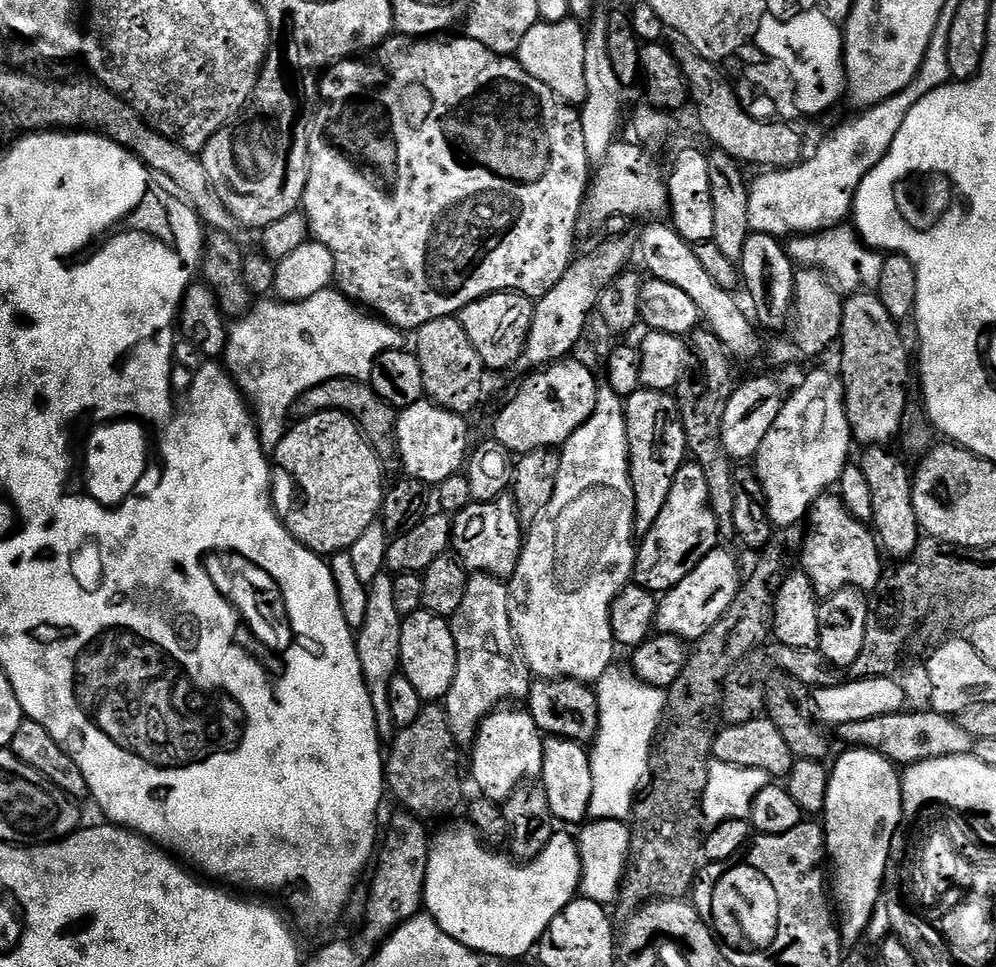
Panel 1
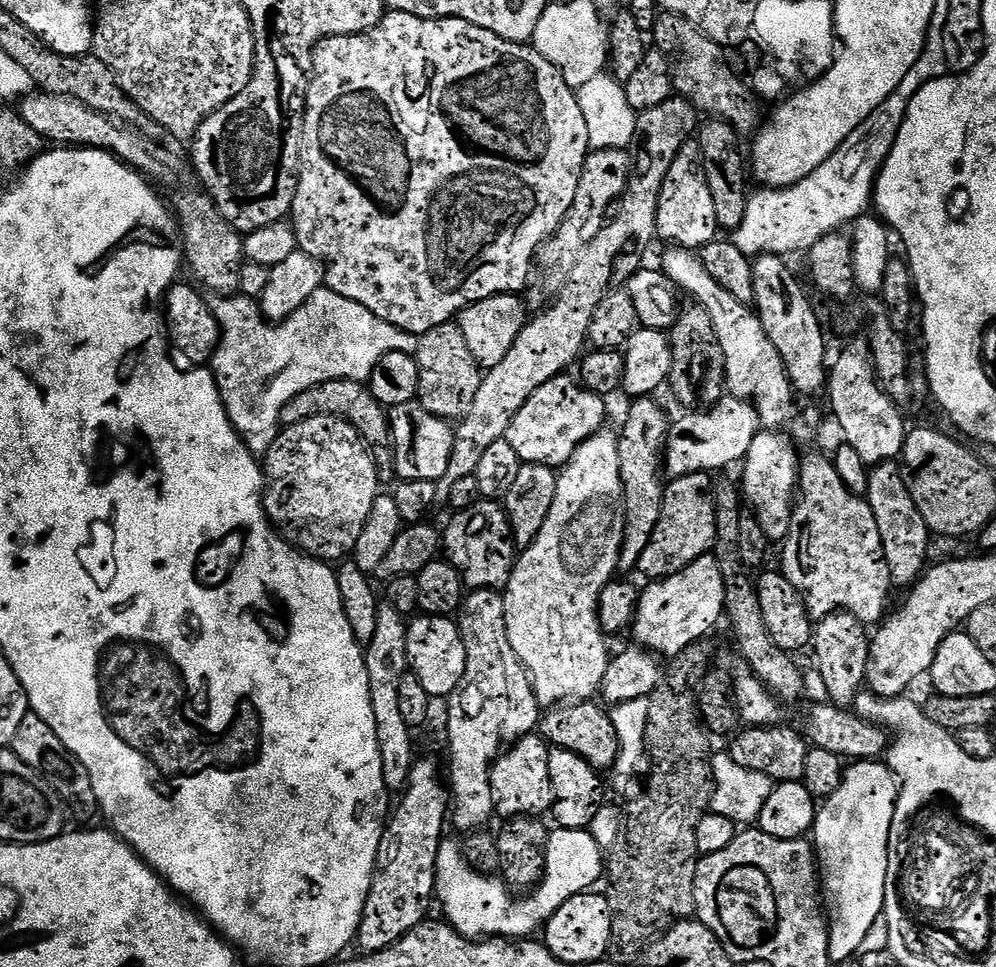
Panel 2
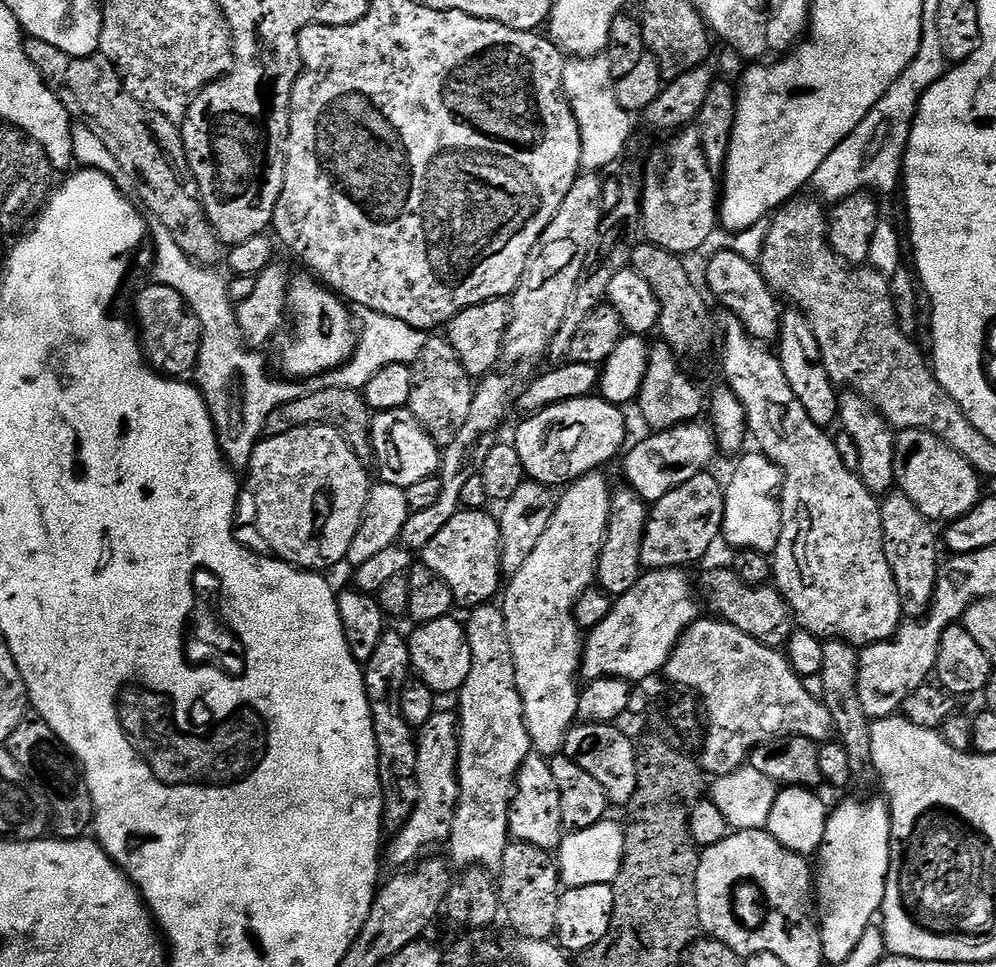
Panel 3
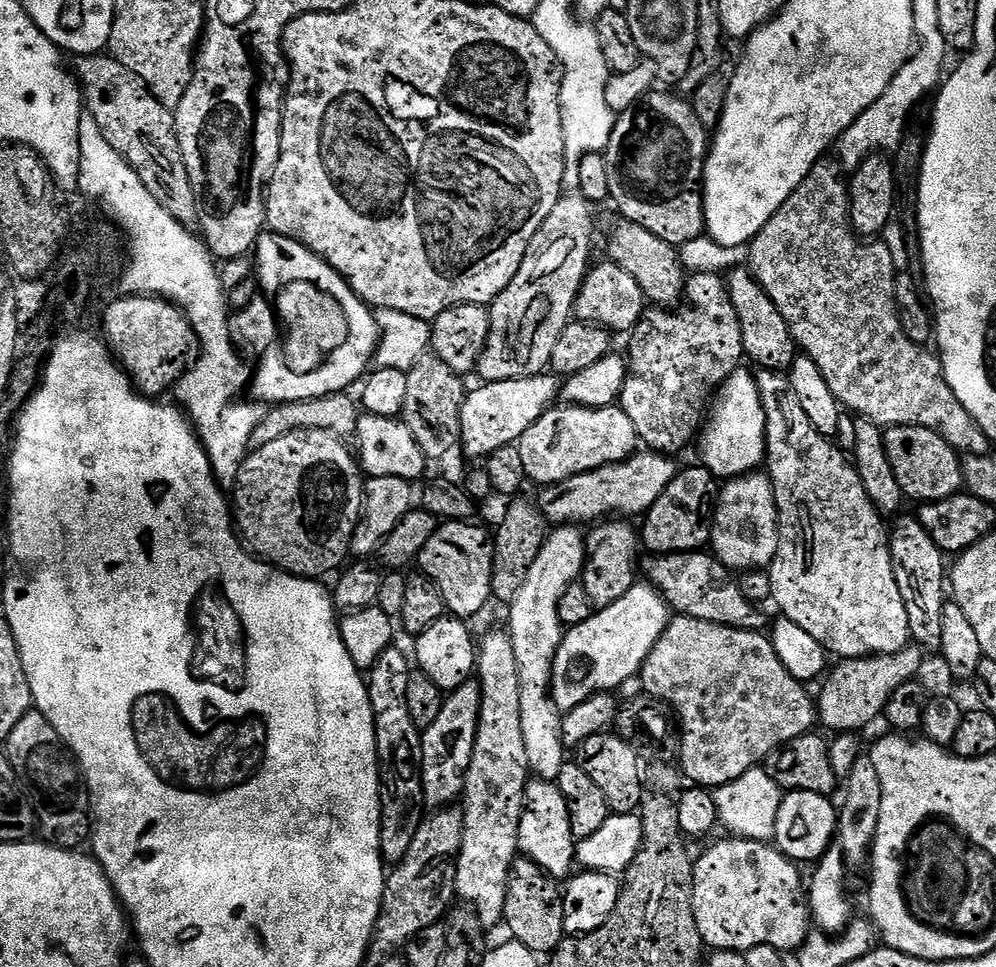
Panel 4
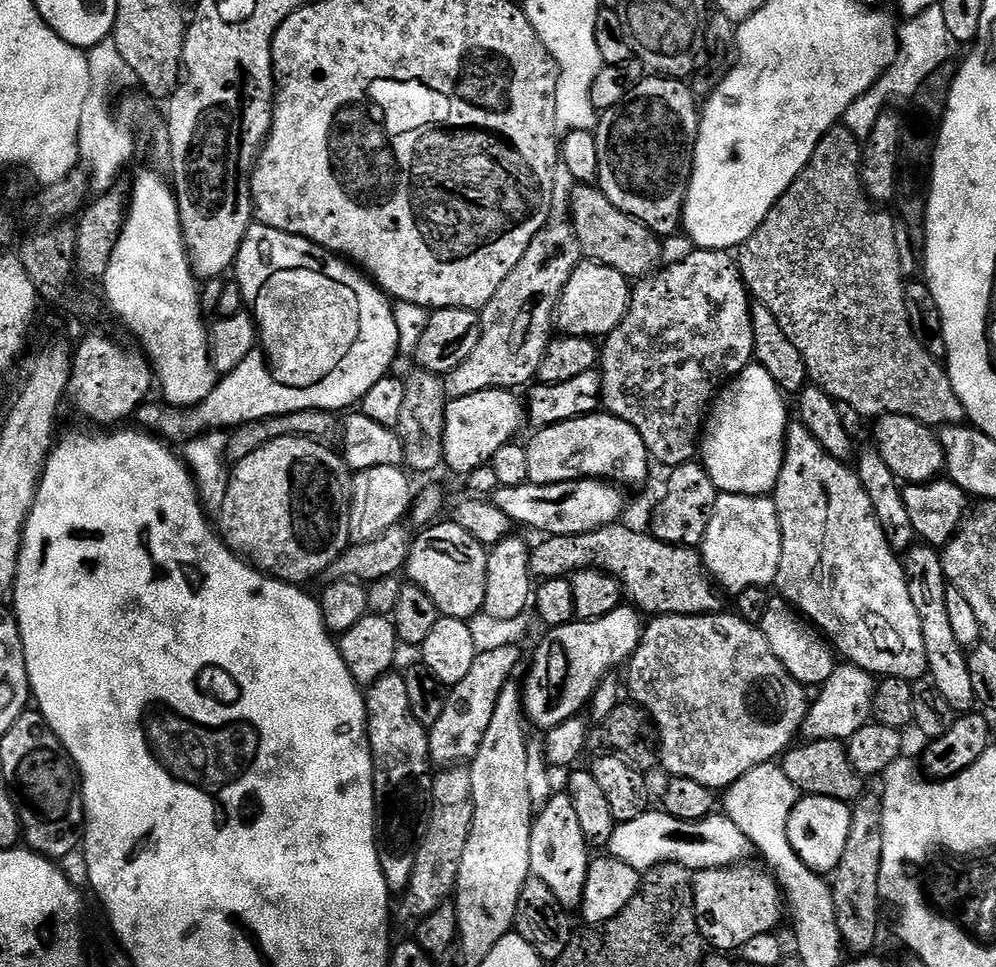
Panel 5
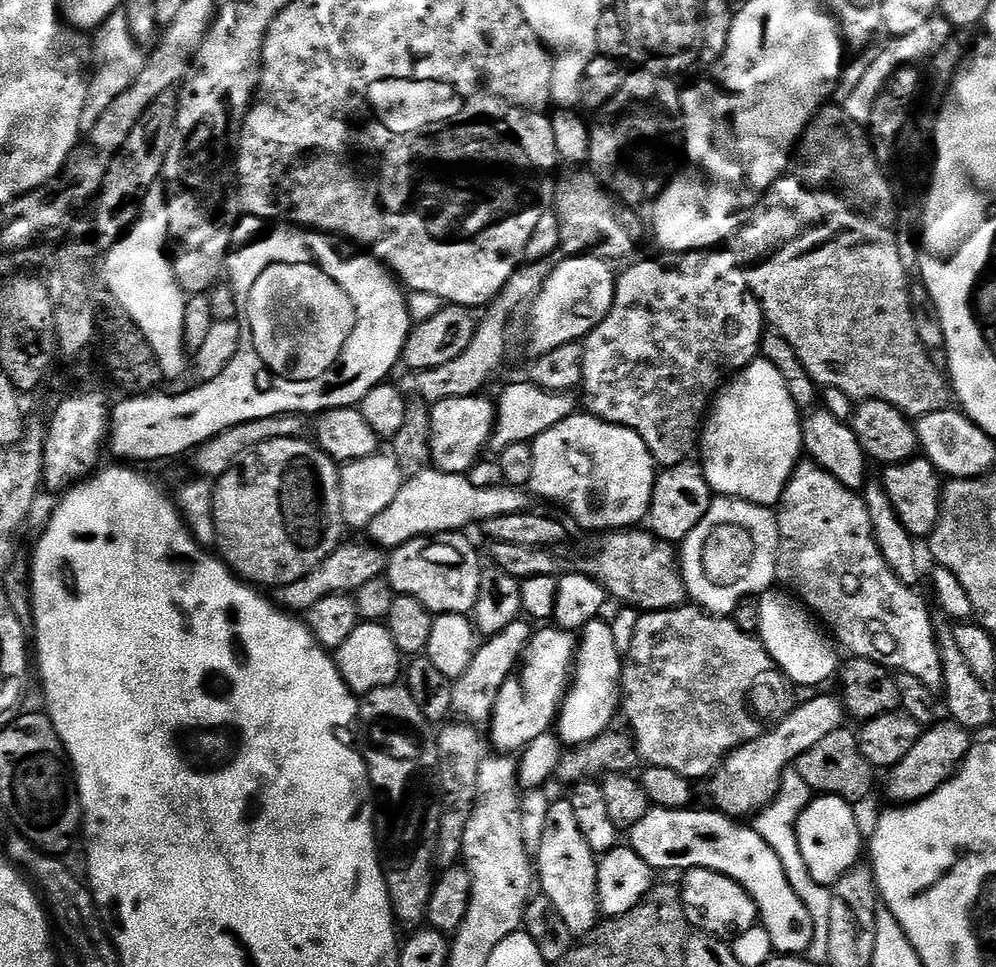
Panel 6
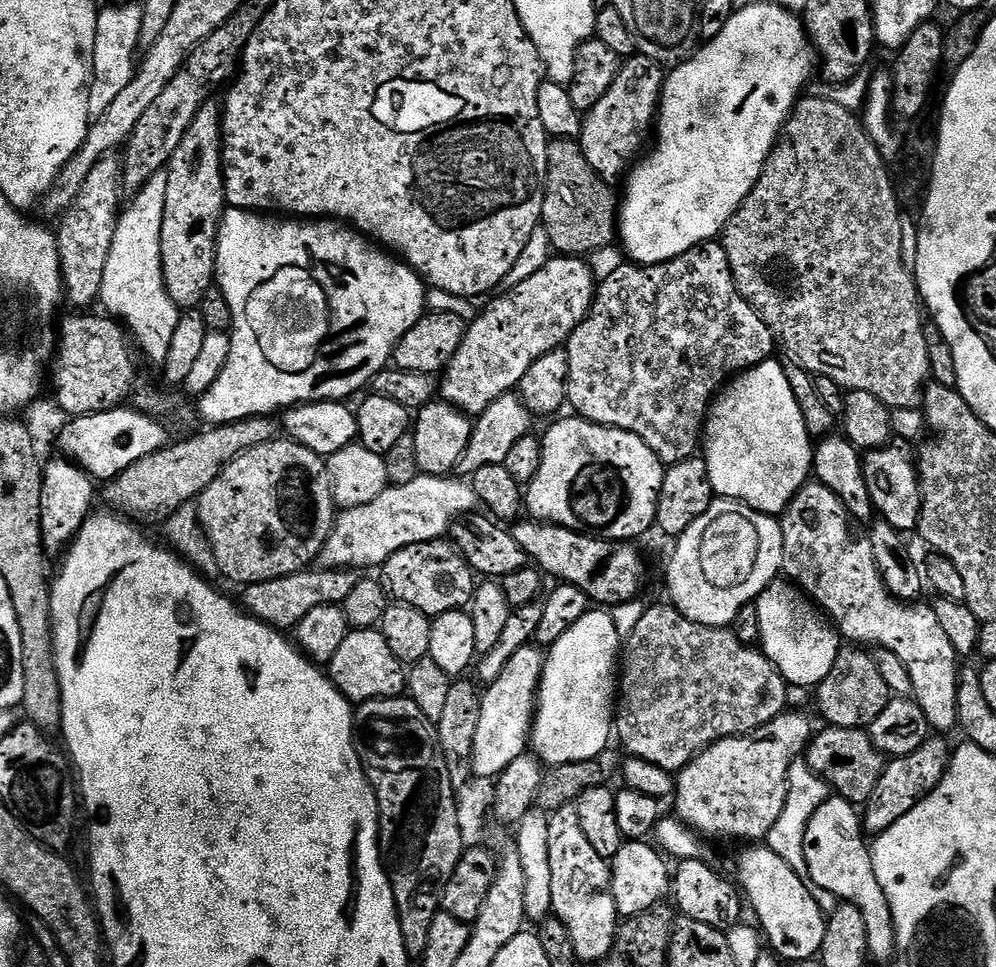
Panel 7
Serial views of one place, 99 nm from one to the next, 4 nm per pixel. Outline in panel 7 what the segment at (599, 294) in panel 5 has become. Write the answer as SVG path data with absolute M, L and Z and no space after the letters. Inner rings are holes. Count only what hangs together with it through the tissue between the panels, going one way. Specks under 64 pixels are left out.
M559 254L553 257L553 260L545 262L544 268L530 273L525 280L518 281L512 292L492 298L497 300L489 299L484 313L481 316L479 313L468 324L468 333L464 335L462 346L458 346L458 354L454 354L454 358L444 369L444 381L441 379L438 384L438 396L443 403L451 404L469 417L479 416L486 410L486 406L490 406L490 402L498 402L498 398L519 389L522 374L526 374L526 370L530 370L530 366L534 366L534 362L538 362L542 354L561 347L571 332L585 320L592 308L592 301L596 298L598 276L592 273L587 259Z

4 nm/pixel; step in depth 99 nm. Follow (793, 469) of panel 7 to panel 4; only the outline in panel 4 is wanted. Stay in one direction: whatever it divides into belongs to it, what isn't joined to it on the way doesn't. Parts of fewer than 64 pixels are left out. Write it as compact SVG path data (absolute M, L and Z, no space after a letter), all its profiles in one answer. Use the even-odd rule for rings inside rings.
M744 371L733 372L720 385L719 399L715 401L698 440L700 456L704 459L701 460L703 467L709 468L717 478L735 478L755 473L759 469L756 467L759 464L761 467L768 455L768 422L764 403L755 375L751 371Z

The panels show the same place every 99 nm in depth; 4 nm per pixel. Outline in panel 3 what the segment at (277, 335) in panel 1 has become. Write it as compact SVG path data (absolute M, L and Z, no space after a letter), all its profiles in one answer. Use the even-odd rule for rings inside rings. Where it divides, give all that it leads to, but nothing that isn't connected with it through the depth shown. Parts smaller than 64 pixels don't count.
M156 224L150 235L154 241L155 283L178 290L178 294L186 298L186 302L204 327L204 346L198 365L198 387L208 403L220 448L233 469L244 470L251 464L256 446L265 435L266 418L270 418L270 414L274 414L278 406L294 402L294 398L304 396L308 392L327 388L362 390L368 385L370 378L378 374L378 370L391 364L412 366L423 357L426 336L421 329L406 326L406 322L398 322L398 318L361 311L358 316L358 343L347 364L325 372L323 376L311 377L307 383L293 382L288 378L275 380L268 373L267 362L256 353L259 351L253 350L244 338L236 317L236 304L228 296L225 277L220 277L211 267L191 260L182 250L182 246L174 242L166 226Z

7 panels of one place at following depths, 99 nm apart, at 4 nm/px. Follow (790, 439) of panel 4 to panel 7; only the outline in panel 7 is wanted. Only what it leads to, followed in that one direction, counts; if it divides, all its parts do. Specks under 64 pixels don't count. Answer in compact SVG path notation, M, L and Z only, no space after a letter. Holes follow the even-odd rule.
M805 484L790 502L780 520L780 529L784 535L783 575L803 589L823 609L827 619L845 641L855 642L860 646L885 648L896 654L909 671L913 683L911 695L920 704L931 731L936 734L948 734L948 731L951 728L955 729L958 724L958 686L962 675L961 661L954 646L950 646L950 638L946 638L946 633L942 631L942 625L938 622L938 614L934 614L931 606L927 603L924 605L924 602L904 603L889 594L874 562L872 545L864 538L855 540L851 527L853 528L853 525L850 523L847 510L825 484Z

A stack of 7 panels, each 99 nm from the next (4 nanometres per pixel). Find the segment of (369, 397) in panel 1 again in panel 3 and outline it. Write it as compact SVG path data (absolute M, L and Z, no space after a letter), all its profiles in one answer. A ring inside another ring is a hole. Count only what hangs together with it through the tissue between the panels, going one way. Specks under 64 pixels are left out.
M327 388L317 392L308 392L304 396L294 398L294 402L286 402L266 418L265 433L268 436L290 434L290 430L298 430L315 424L329 424L348 439L348 445L356 451L356 457L365 462L375 461L378 452L372 449L372 428L374 432L374 412L369 408L363 395L354 388Z

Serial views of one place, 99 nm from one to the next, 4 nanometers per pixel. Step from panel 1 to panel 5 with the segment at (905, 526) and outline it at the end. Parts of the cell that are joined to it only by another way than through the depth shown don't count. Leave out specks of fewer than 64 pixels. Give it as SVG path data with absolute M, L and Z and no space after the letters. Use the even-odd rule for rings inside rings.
M913 546L903 553L902 563L908 579L910 602L914 602L914 610L918 610L918 622L922 622L922 643L926 645L930 683L938 690L938 694L946 698L946 702L950 702L956 713L971 713L977 707L978 701L970 679L968 652L954 635L950 613L946 610L946 594L950 585L944 576L941 553L935 548Z

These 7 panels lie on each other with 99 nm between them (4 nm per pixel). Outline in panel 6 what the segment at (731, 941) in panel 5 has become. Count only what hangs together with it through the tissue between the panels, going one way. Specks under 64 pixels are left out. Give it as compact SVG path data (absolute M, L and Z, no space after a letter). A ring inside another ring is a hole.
M689 868L683 873L684 884L679 885L680 901L684 904L689 925L697 932L709 932L711 936L735 938L746 934L746 930L757 927L758 913L754 898L738 882L709 868Z

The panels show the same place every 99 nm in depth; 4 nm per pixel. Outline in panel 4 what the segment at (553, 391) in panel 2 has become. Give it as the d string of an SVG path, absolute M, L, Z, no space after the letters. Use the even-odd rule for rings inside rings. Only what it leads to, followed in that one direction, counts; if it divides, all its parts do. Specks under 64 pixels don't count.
M553 406L546 415L538 418L518 441L522 450L522 462L531 483L547 486L557 484L571 476L600 468L604 464L616 464L637 451L638 437L634 422L623 408L577 408Z

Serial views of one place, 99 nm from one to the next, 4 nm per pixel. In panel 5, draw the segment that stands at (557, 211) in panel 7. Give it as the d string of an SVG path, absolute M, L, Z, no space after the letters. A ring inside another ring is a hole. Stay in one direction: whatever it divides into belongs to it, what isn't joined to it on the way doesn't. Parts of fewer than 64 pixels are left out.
M581 184L573 189L570 223L580 243L581 253L587 259L610 266L618 270L618 274L629 278L643 278L655 273L661 263L661 241L656 233L651 232L642 222L618 210L618 206L614 206L614 202L610 202L610 198L606 198L606 194L602 194L599 187Z

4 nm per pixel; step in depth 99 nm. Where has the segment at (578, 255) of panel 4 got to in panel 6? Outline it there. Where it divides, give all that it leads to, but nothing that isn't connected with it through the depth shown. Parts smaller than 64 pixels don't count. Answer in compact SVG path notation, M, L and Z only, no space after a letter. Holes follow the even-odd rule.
M527 264L516 269L496 299L487 305L485 312L488 313L479 317L474 338L461 356L454 358L454 362L446 362L446 366L434 366L434 370L408 370L403 373L405 376L398 380L398 387L405 397L415 398L431 406L446 398L474 396L485 391L484 387L504 368L504 359L508 356L508 323L512 315L523 304L524 307L531 305L548 280L549 265Z

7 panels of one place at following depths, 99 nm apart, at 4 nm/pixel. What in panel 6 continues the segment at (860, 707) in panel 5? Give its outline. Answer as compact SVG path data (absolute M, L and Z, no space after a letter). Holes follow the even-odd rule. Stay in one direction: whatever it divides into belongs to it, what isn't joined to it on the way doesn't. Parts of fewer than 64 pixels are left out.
M816 696L804 705L793 707L788 717L765 736L759 736L754 742L736 748L724 759L724 763L712 773L706 787L712 795L717 809L729 818L751 817L771 804L778 794L784 773L795 765L796 760L810 746L818 746L826 734L838 730L846 720L841 697Z

